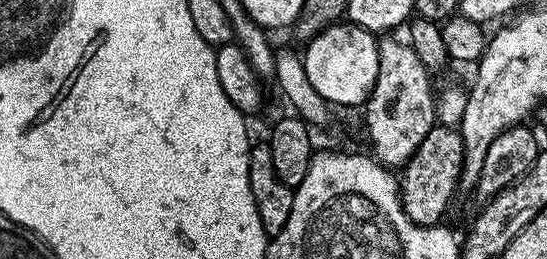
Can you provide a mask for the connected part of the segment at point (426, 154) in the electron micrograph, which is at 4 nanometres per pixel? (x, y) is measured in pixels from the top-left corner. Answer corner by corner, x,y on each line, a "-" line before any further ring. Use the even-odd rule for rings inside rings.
435,126
432,131
416,146
416,154
401,169
400,191
404,214
425,228
432,228
443,223
446,211
454,200
454,192
459,191
458,180
462,176
464,142
457,127
442,128

